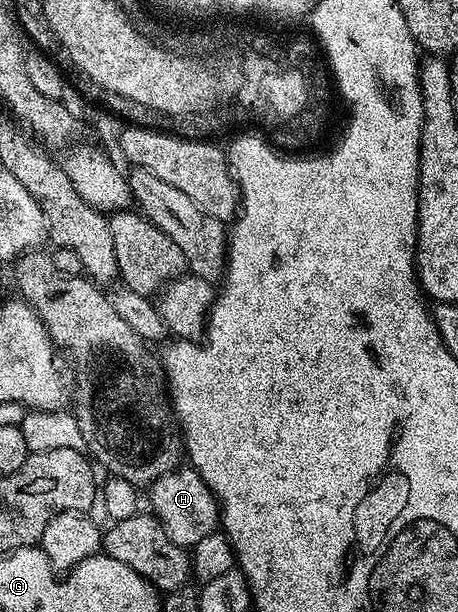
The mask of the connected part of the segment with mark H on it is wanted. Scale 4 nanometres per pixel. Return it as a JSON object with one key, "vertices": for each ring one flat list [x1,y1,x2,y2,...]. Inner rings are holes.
{"vertices":[[185,465,157,479,148,488,152,514,163,525,167,537,175,545,192,549,203,537,219,527,219,501,213,490,205,484,203,477,192,467]]}

